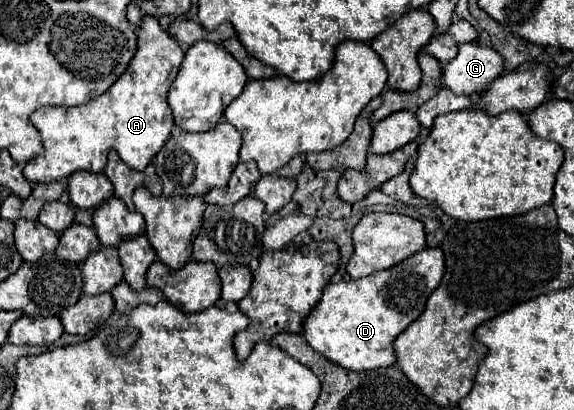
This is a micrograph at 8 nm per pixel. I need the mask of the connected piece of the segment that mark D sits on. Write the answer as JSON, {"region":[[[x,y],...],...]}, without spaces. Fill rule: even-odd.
{"region":[[[424,248],[390,270],[380,270],[360,280],[332,282],[324,288],[318,306],[304,320],[304,338],[316,352],[346,370],[360,372],[392,366],[396,364],[394,340],[424,312],[424,304],[438,288],[442,274],[442,250]]]}

